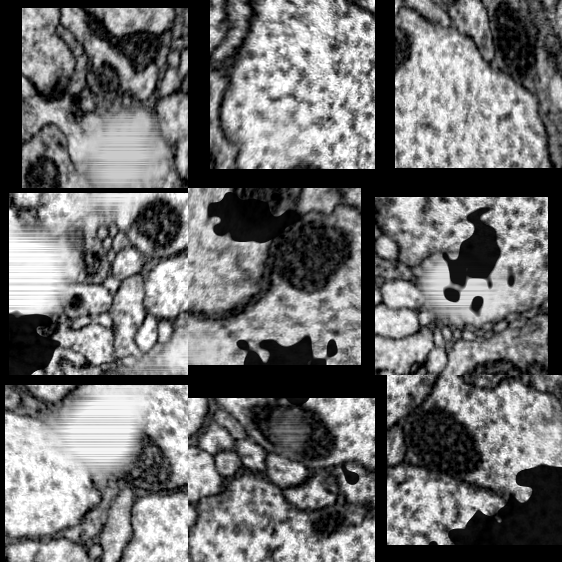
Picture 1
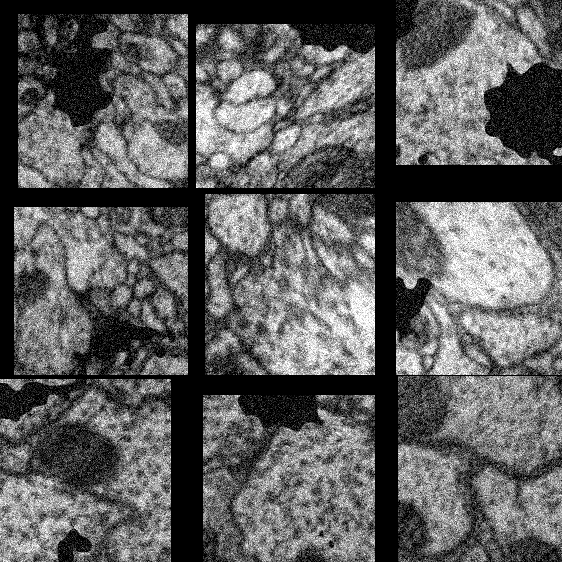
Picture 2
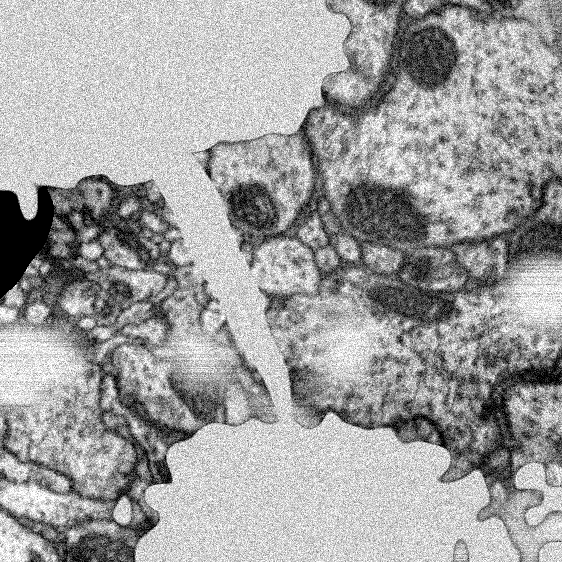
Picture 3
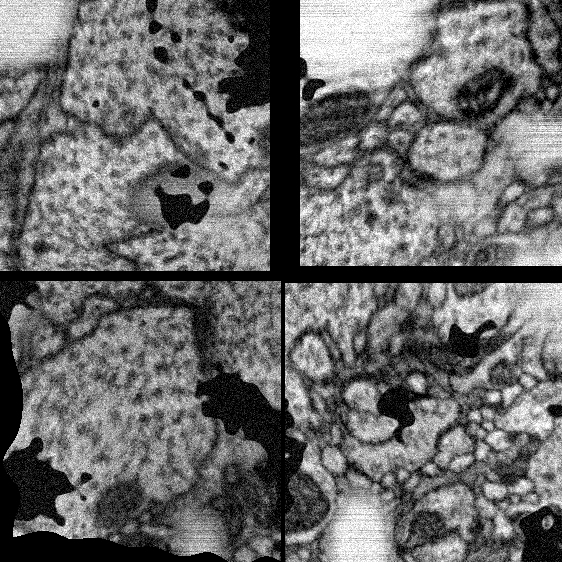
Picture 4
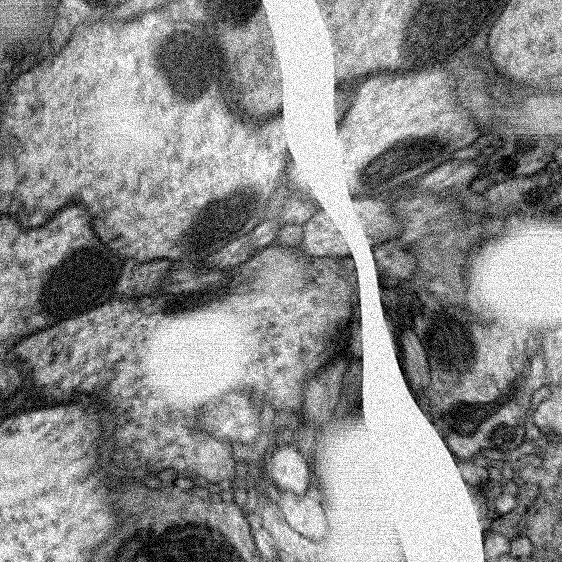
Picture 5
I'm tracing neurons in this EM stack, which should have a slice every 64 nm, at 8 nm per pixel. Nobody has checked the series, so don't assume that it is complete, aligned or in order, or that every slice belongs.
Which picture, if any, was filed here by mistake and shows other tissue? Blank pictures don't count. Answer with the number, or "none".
none

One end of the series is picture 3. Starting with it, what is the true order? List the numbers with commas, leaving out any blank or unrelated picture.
3, 5, 1, 4, 2

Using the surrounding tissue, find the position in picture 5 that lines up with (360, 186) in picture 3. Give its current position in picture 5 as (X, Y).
(248, 184)

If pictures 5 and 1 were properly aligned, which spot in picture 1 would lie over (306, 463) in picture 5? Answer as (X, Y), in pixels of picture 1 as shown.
(385, 284)

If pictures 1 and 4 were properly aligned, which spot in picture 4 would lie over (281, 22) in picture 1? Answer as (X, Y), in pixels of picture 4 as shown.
(185, 344)

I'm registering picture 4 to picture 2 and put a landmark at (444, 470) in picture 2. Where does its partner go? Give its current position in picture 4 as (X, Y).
(455, 32)

